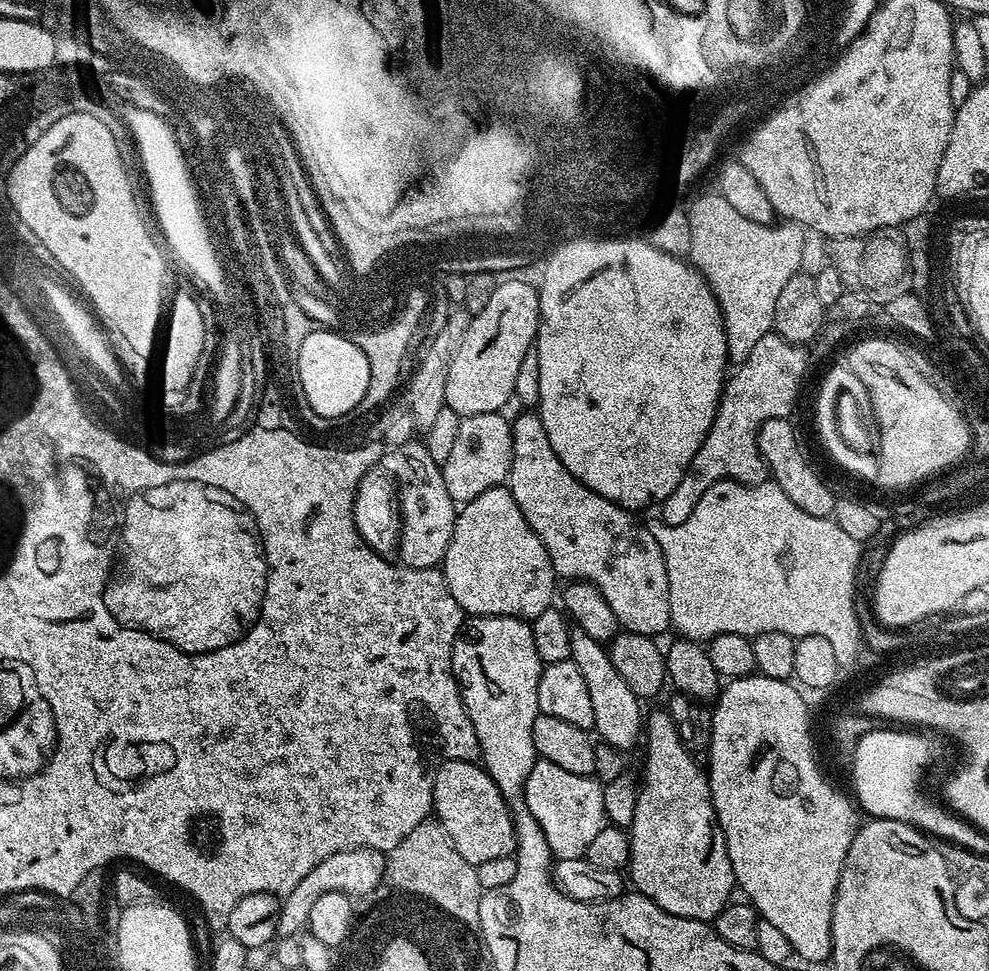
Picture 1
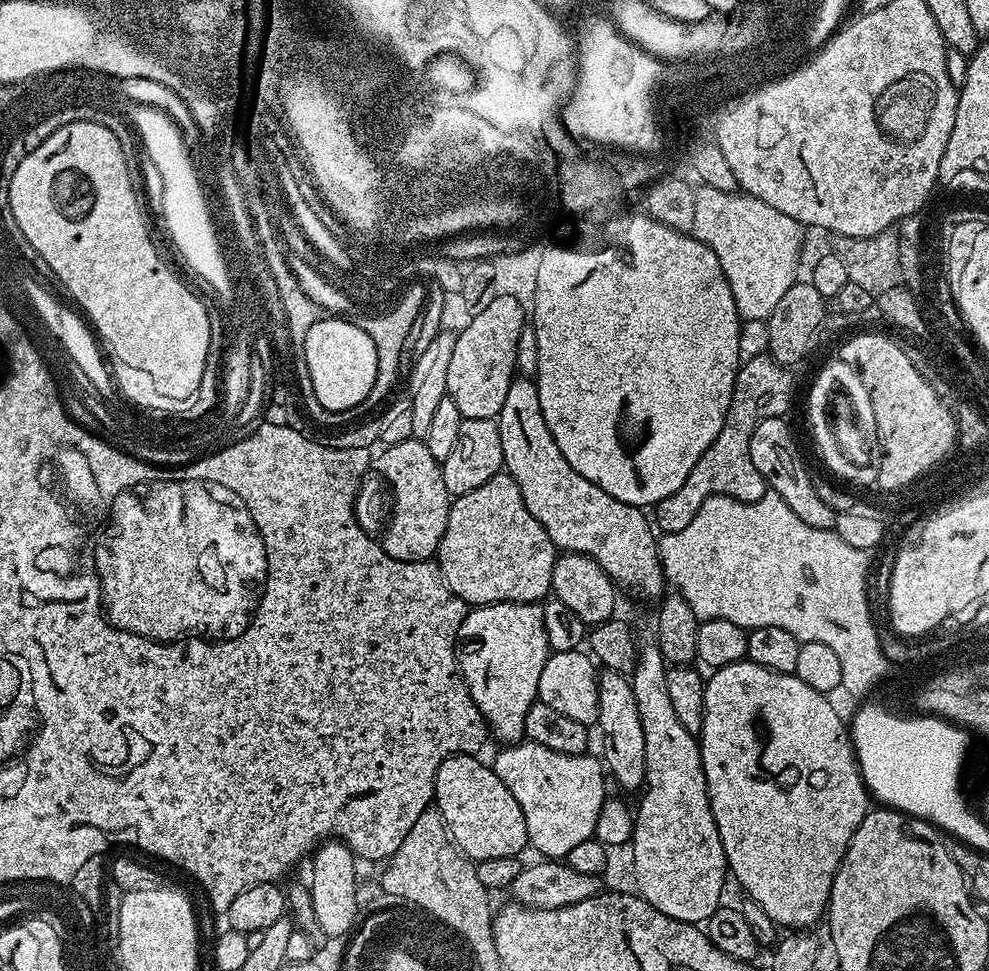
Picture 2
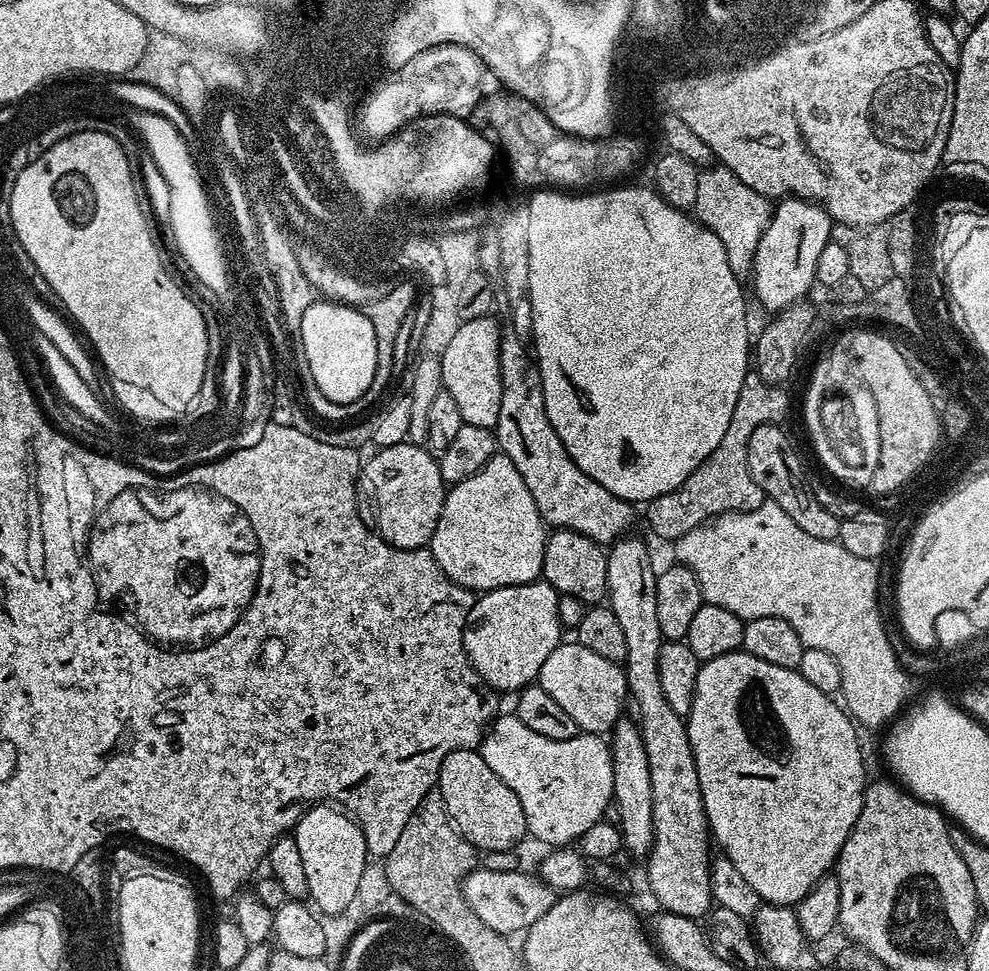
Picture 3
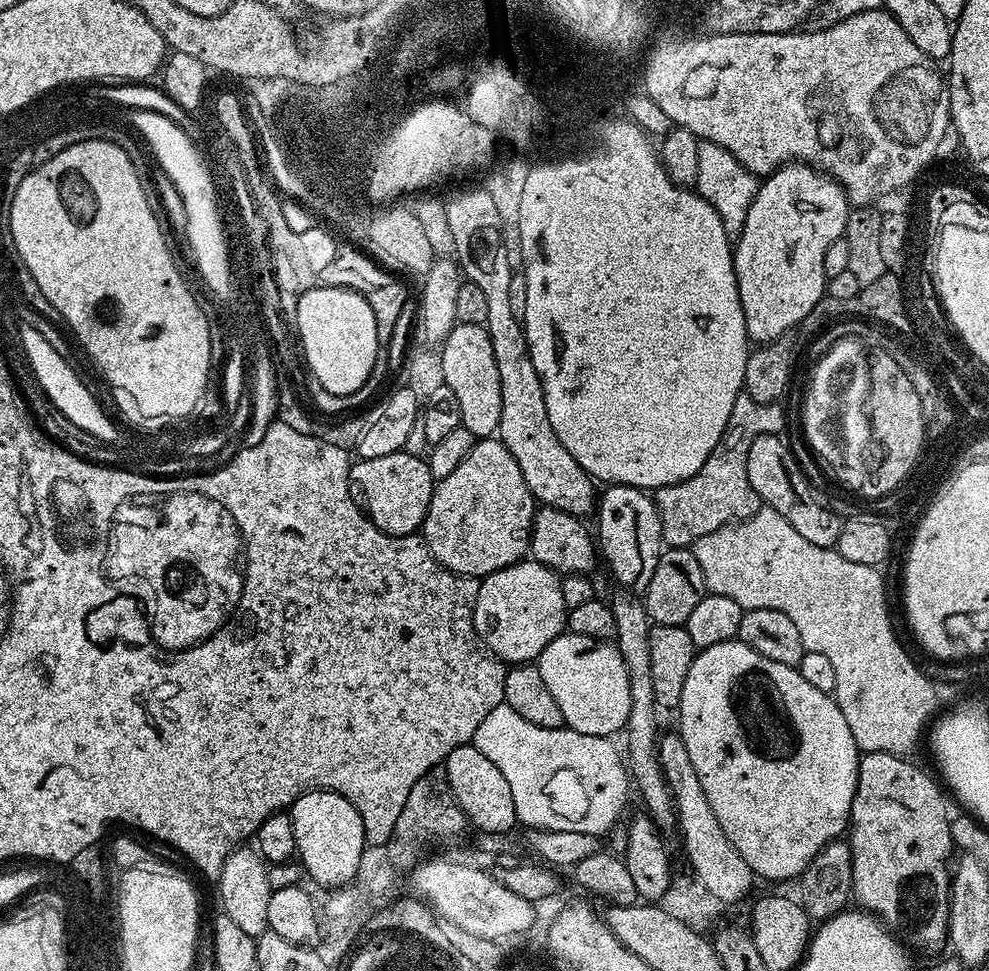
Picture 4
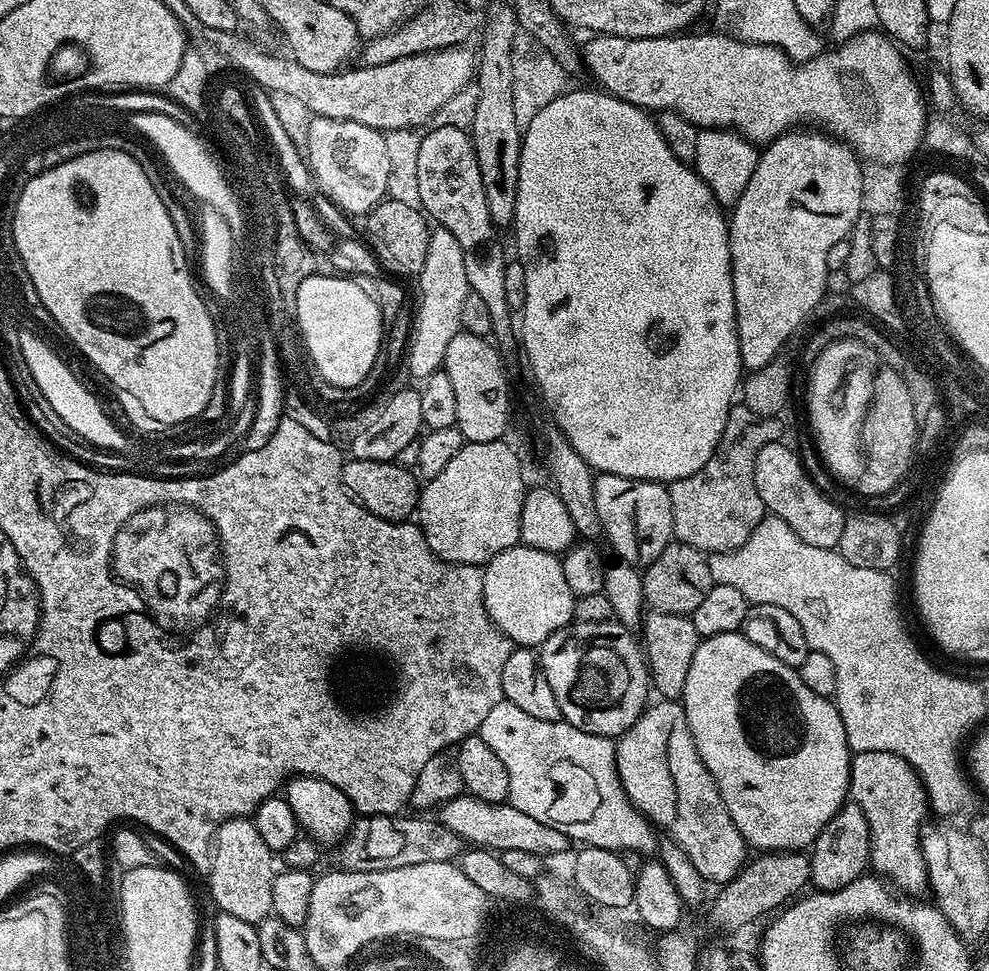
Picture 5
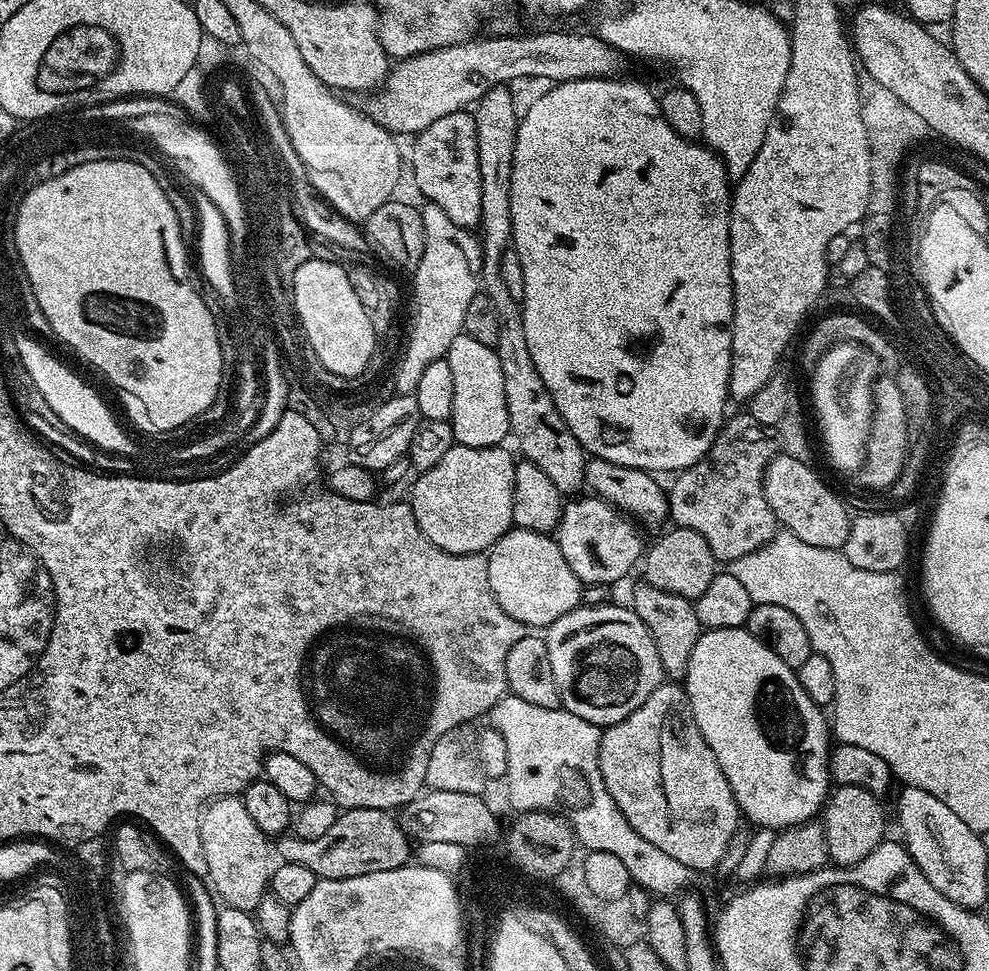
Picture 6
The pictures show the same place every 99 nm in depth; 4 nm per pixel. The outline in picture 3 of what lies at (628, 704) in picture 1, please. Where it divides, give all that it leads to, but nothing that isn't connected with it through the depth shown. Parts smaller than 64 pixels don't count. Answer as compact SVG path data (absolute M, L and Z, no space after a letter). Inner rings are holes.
M627 718L617 721L610 733L610 747L614 770L612 799L614 812L616 808L620 815L620 843L625 853L644 858L651 852L654 842L654 790L650 790L650 758L646 758L646 746L639 723L635 719Z

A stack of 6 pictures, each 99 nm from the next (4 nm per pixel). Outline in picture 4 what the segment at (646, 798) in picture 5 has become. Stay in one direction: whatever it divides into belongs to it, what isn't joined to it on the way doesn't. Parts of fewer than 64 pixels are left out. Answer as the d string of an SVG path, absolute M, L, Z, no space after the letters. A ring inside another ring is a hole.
M661 735L658 740L660 766L664 771L664 781L672 792L676 806L678 832L684 835L684 852L692 863L694 876L700 880L707 890L720 898L724 905L736 904L752 888L754 874L750 866L734 850L730 838L722 834L722 826L718 818L714 818L714 810L710 810L710 802L706 802L706 794L702 794L702 782L698 782L698 774L694 774L694 766L690 762L690 754L686 754L686 746L679 735Z

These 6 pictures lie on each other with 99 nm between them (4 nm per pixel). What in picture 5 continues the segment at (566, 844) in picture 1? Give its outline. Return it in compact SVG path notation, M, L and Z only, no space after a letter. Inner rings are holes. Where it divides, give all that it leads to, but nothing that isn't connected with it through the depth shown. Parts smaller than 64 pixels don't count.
M505 699L500 700L498 706L490 710L490 714L486 714L478 735L482 742L486 742L486 746L490 746L490 750L494 750L494 754L498 754L502 766L506 766L506 774L510 778L507 803L522 810L522 814L530 814L530 818L535 818L546 826L554 826L554 830L562 830L569 841L581 840L581 845L590 848L601 848L619 854L652 854L657 851L657 829L647 816L641 816L637 812L622 790L616 773L616 745L609 737L578 730L578 726L570 726L563 718L554 722L542 722L542 718L525 714L518 710L518 706L514 706L514 702Z

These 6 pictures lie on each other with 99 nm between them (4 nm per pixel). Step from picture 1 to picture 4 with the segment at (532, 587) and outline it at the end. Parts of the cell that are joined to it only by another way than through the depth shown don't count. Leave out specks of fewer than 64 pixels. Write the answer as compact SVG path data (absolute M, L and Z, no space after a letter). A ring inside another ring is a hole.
M480 438L451 474L435 481L422 539L442 568L449 568L463 576L483 578L529 555L532 519L536 516L537 507L538 501L532 497L530 486L526 486L526 478L522 478L522 470L518 470L514 454L506 450L499 438Z

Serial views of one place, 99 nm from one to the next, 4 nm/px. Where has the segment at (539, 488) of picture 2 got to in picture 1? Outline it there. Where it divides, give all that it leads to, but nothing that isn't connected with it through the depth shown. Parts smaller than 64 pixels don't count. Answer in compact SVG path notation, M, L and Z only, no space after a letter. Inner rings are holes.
M524 410L520 417L512 420L512 441L514 458L506 486L514 494L514 502L518 502L518 510L522 510L526 522L530 522L530 530L542 538L542 546L546 546L546 554L550 554L550 562L557 577L564 582L586 580L596 585L602 598L606 598L609 603L610 610L614 610L623 631L646 634L653 638L659 637L659 632L669 631L672 623L670 582L666 578L666 562L662 558L662 550L651 527L647 523L639 524L629 509L621 508L602 498L602 494L580 484L578 478L574 478L574 474L562 466L558 454L554 454L550 438L535 411Z

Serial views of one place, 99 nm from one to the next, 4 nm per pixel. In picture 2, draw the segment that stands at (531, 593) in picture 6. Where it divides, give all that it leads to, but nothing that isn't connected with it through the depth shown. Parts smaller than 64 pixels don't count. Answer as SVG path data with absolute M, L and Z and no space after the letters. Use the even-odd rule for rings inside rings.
M502 602L501 604L481 604L473 607L471 611L467 613L462 622L462 626L458 630L456 635L456 662L458 665L458 671L461 676L464 677L464 685L470 690L470 694L474 698L474 702L478 706L480 713L484 715L484 721L488 723L489 733L493 737L496 736L505 745L515 744L525 739L524 723L526 722L526 714L530 710L530 706L537 703L538 697L536 691L538 690L538 678L542 678L542 666L546 666L548 657L550 655L550 649L546 642L546 630L544 629L544 610L540 604L523 604L522 602Z

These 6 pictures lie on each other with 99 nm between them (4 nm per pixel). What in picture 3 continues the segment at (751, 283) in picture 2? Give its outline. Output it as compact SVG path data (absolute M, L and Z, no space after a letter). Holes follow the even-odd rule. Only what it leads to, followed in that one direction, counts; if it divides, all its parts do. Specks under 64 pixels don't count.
M705 167L700 172L694 216L718 234L718 242L726 246L726 262L730 262L730 270L734 270L736 276L743 277L751 269L758 242L772 219L773 205L769 197L758 194L758 190L750 190L750 186L746 186L746 182L742 182L742 178L735 176L730 169L712 167Z

